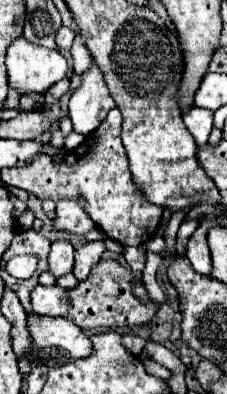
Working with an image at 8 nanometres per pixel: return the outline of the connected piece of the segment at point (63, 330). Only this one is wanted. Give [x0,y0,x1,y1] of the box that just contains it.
[19,313,91,375]

